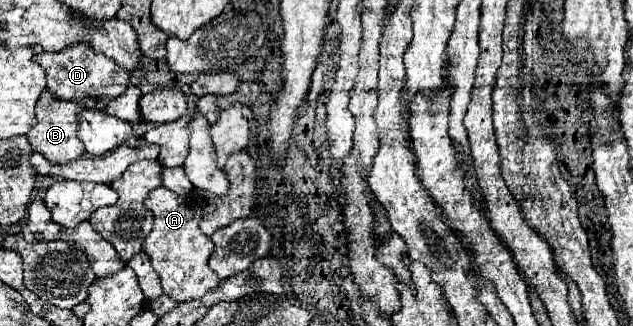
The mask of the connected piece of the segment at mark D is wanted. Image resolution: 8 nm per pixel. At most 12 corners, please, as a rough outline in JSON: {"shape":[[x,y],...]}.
{"shape":[[86,43],[38,63],[58,99],[104,109],[128,71]]}

